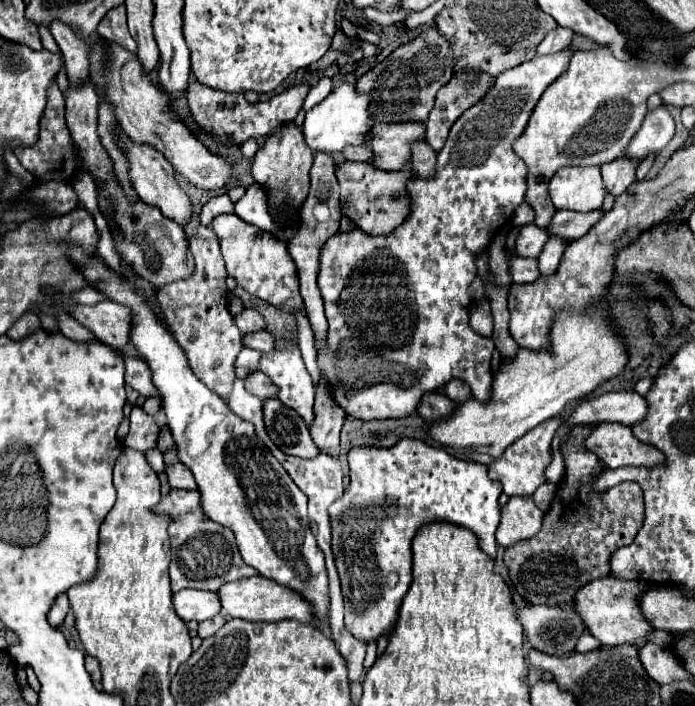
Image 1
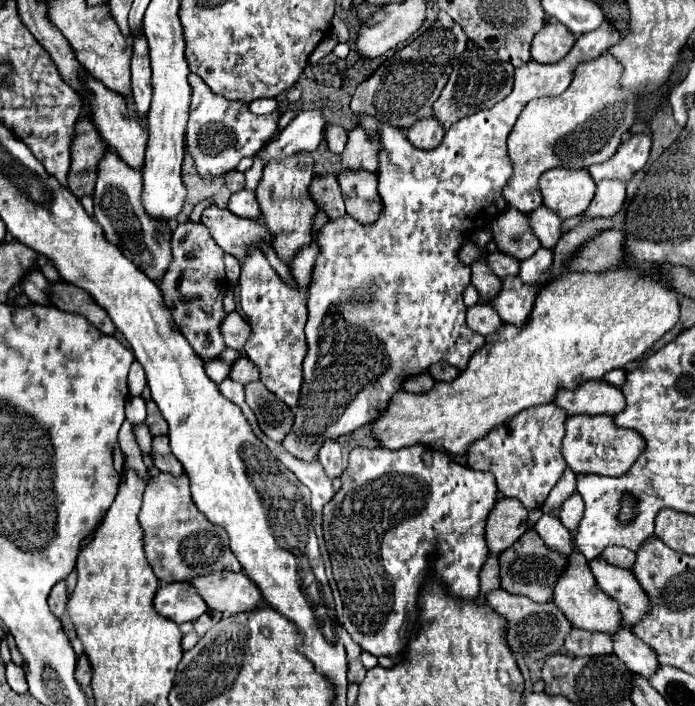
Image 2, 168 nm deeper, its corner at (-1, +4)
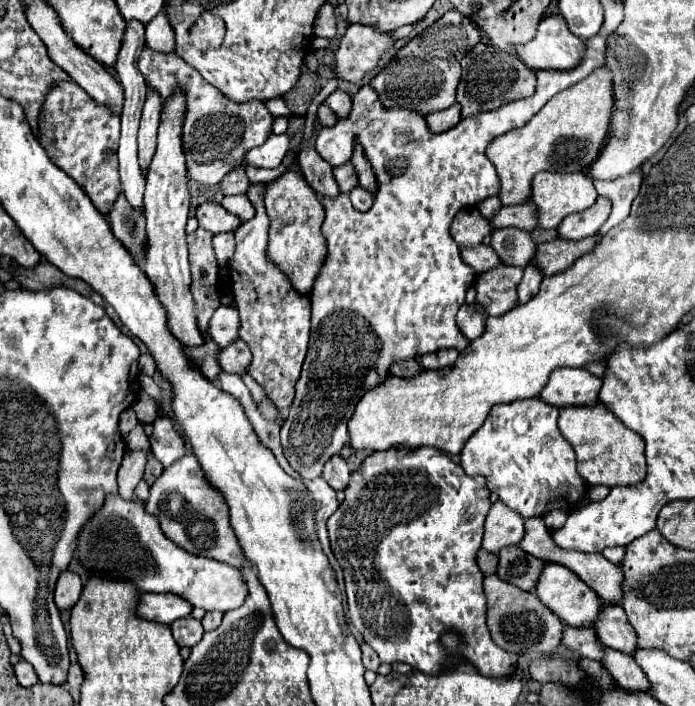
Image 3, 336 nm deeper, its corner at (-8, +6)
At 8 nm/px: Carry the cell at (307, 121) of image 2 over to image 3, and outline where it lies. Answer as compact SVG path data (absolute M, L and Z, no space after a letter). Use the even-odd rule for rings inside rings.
M270 135L262 147L254 147L246 151L242 165L254 165L254 167L266 167L274 169L282 163L284 155L288 153L288 135Z

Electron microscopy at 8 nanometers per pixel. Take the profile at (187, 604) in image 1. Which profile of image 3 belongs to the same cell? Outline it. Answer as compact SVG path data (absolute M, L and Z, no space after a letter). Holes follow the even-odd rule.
M142 593L136 605L138 617L164 625L170 625L172 621L190 615L190 611L192 611L190 603L170 593Z

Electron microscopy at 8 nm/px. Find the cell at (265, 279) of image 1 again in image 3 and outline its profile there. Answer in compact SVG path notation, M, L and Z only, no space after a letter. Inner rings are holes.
M206 201L196 211L198 225L210 233L224 233L224 231L236 231L242 221L236 215L230 215L220 203Z

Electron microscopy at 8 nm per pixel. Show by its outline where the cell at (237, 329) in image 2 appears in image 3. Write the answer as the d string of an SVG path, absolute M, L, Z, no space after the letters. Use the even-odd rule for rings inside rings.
M220 305L210 319L210 335L218 347L226 347L238 339L238 311L232 305Z

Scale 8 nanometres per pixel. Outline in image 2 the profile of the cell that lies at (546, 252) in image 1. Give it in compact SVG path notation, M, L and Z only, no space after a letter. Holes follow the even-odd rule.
M537 249L527 261L521 263L521 271L519 271L519 277L521 281L525 283L539 283L543 279L549 277L549 267L551 267L551 261L553 261L553 251L551 249Z

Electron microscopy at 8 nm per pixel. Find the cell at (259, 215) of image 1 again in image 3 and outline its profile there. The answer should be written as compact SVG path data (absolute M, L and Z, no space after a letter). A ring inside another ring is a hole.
M232 195L232 197L224 197L220 203L226 211L230 211L232 215L240 217L240 221L250 221L254 217L254 207L248 201L246 195Z

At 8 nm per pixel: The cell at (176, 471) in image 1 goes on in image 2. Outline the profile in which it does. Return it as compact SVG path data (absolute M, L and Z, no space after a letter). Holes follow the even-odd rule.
M159 435L153 439L153 451L151 451L153 463L161 473L171 473L171 475L183 475L183 467L179 465L179 461L175 459L175 455L171 453L169 447L169 437L167 435Z

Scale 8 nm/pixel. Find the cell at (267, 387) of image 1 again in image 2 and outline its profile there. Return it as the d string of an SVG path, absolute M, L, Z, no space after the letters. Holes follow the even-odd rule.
M243 355L243 357L237 359L235 365L231 367L231 379L247 385L247 383L251 383L251 381L259 381L259 371L255 369L253 361L249 361L249 359Z

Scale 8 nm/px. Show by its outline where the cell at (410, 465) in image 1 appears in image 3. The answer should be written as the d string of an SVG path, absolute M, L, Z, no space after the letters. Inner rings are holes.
M418 447L418 449L386 449L386 451L376 451L372 455L368 455L364 459L364 463L352 473L350 477L350 485L344 491L346 497L340 503L340 507L336 509L336 513L328 519L328 535L330 535L330 545L332 545L332 553L338 559L342 571L344 571L344 579L346 579L346 595L348 595L348 613L350 613L350 621L354 623L354 627L362 633L364 641L378 653L382 663L408 663L414 669L418 669L420 673L428 673L428 675L438 675L442 673L442 669L452 669L456 667L460 661L466 661L470 665L474 665L482 675L486 677L508 677L516 671L516 661L518 655L502 651L488 633L486 627L486 597L482 591L482 581L484 575L476 563L476 553L480 549L482 543L482 533L484 533L484 519L486 513L490 509L490 491L486 487L486 479L480 477L468 477L462 467L458 467L458 463L454 463L446 453L436 451L434 447ZM446 633L456 633L460 637L460 645L458 649L454 649L452 653L448 653L440 639Z

